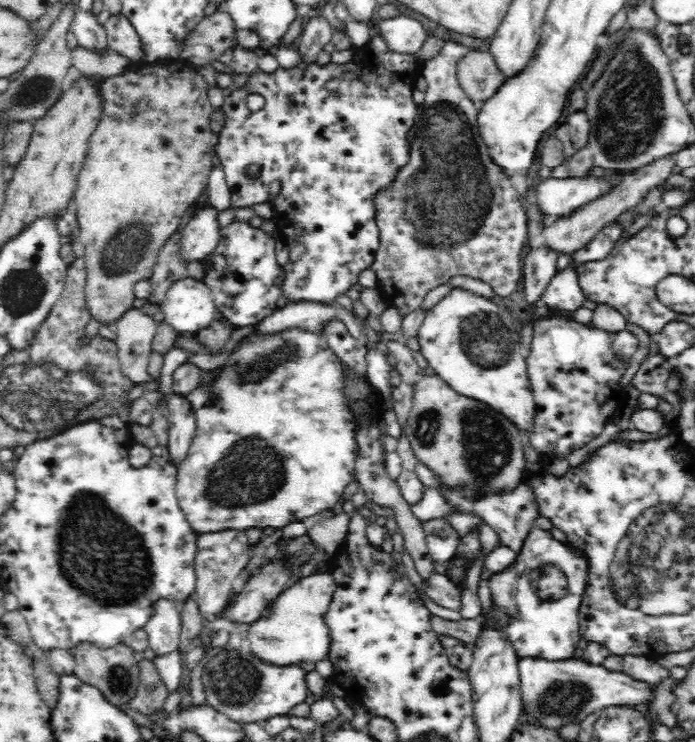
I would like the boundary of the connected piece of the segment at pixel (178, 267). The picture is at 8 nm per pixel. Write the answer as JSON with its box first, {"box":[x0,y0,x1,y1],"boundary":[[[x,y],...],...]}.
{"box":[146,232,187,303],"boundary":[[[175,232],[159,249],[153,273],[148,278],[151,286],[150,295],[146,300],[161,303],[168,287],[176,280],[187,276],[187,265],[179,259],[180,250],[179,232]]]}

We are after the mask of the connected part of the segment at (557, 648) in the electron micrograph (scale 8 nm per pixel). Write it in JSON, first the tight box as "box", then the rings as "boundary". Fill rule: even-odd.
{"box":[488,526,590,660],"boundary":[[[533,526],[522,541],[514,562],[502,570],[502,573],[490,576],[488,588],[492,595],[492,610],[496,614],[504,615],[505,625],[501,626],[499,631],[504,634],[505,641],[509,643],[516,656],[551,660],[573,657],[582,638],[579,633],[579,607],[583,605],[584,594],[588,587],[588,570],[590,561],[586,552],[572,543],[564,544],[560,540],[555,540],[549,530]]]}

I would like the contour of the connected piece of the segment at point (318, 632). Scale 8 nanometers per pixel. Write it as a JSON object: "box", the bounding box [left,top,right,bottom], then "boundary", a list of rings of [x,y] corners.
{"box":[249,573,336,666],"boundary":[[[312,573],[288,586],[265,604],[260,618],[249,624],[251,654],[270,666],[292,666],[300,662],[322,662],[329,658],[332,638],[327,624],[336,582],[331,574]]]}

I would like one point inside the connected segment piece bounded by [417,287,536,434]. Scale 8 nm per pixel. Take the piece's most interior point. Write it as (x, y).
(471, 343)

